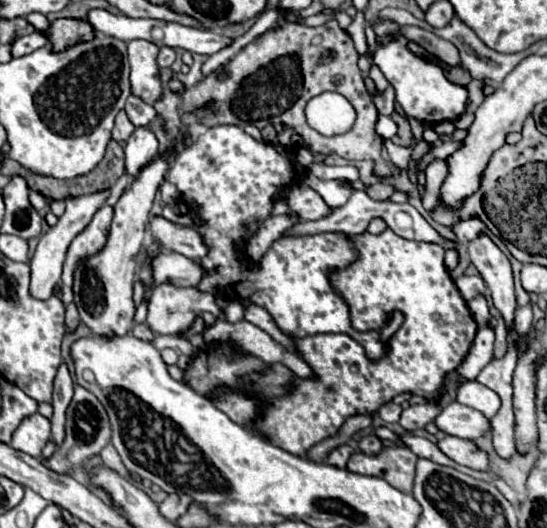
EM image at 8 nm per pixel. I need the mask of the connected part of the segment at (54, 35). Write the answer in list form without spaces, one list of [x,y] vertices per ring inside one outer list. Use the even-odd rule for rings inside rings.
[[[57,19],[51,23],[51,29],[47,33],[55,51],[63,51],[75,45],[75,41],[87,41],[93,35],[95,33],[91,25],[87,25],[87,21],[81,19]]]

